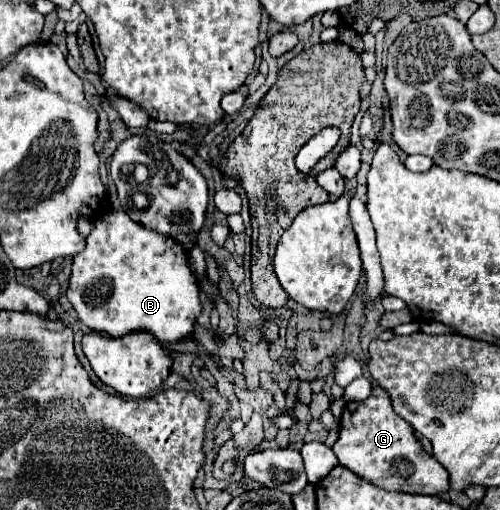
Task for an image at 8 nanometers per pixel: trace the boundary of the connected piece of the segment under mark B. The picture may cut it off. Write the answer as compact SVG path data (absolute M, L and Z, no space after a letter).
M108 209L96 217L96 227L86 239L86 249L74 257L68 299L78 313L78 319L92 331L112 337L122 337L132 331L150 331L166 345L190 337L194 321L200 315L198 279L188 267L186 251L172 237L154 233L132 221L126 211L114 209Z

